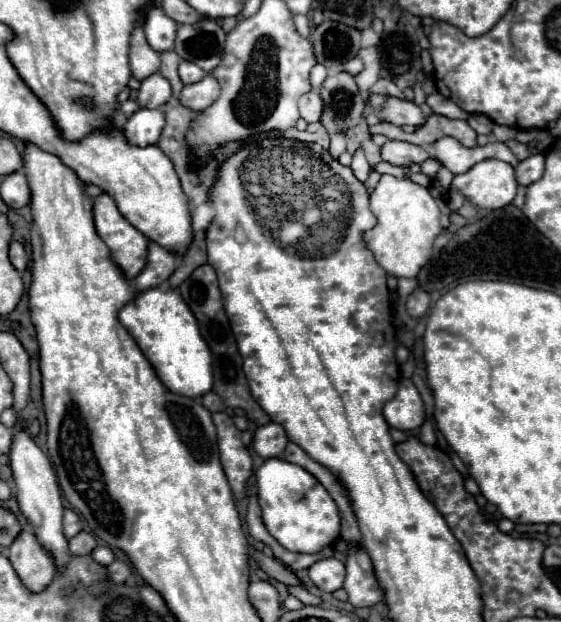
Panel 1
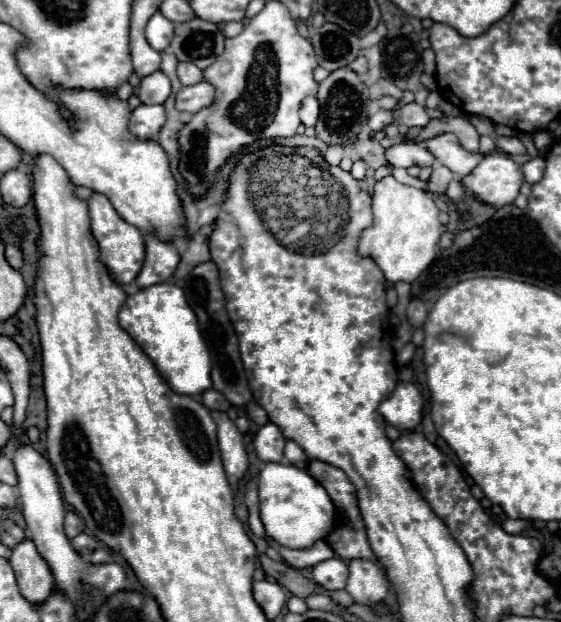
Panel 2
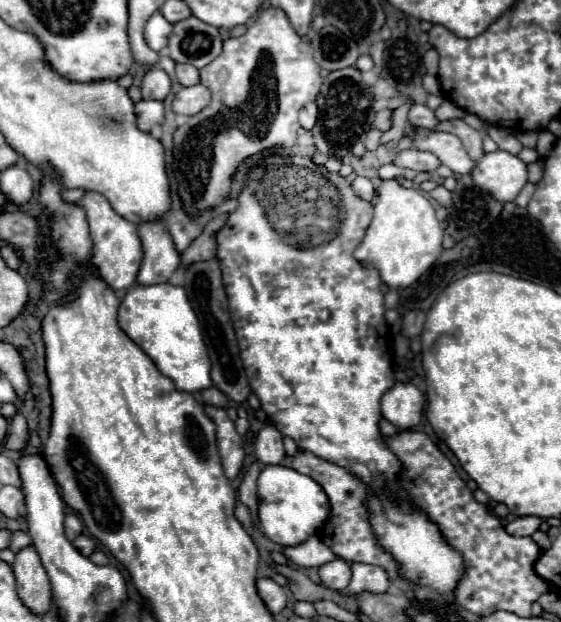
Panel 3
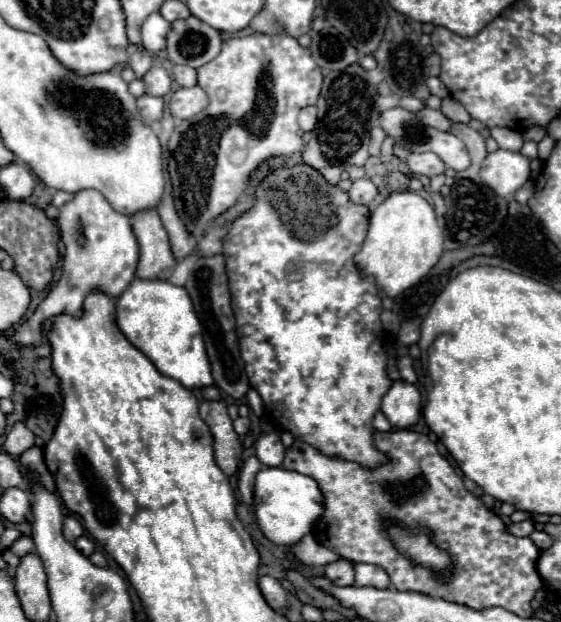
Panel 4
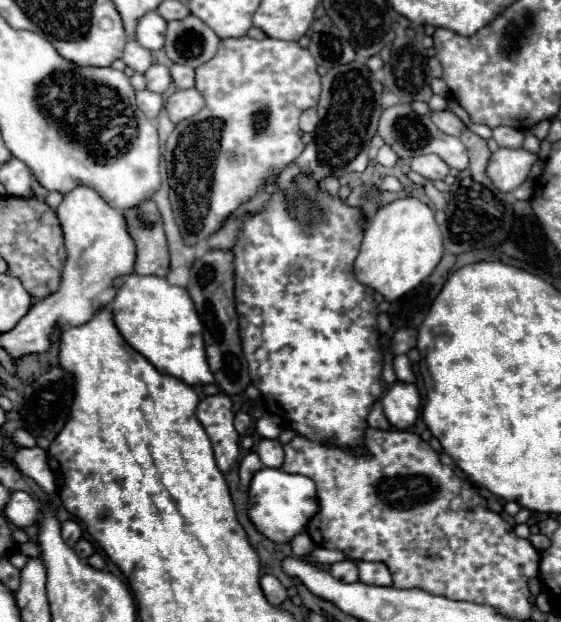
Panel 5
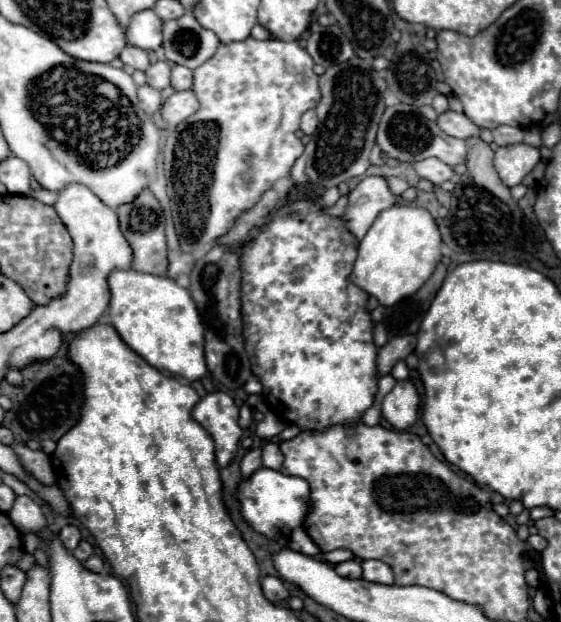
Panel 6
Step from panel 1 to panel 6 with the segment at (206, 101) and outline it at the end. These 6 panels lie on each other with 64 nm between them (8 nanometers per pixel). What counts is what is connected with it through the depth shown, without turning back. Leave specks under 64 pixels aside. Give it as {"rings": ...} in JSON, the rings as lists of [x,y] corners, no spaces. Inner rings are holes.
{"rings":[[[192,90],[174,92],[162,106],[162,118],[174,128],[176,124],[180,124],[188,116],[192,116],[198,108],[200,108],[200,104]]]}

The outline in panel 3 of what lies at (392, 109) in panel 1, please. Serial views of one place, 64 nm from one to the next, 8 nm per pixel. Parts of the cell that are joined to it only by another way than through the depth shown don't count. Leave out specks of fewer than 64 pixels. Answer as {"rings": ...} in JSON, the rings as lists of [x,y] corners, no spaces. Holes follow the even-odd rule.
{"rings":[[[412,104],[408,112],[408,122],[414,126],[422,126],[422,128],[434,128],[438,124],[438,118],[434,116],[434,112],[428,106]]]}

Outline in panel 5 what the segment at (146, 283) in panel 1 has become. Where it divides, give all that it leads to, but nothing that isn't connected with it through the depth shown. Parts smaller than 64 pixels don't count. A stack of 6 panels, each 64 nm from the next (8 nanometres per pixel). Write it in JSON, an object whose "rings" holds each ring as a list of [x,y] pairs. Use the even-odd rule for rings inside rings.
{"rings":[[[146,200],[144,204],[126,210],[124,216],[128,222],[128,232],[136,242],[134,272],[166,278],[170,272],[170,254],[162,218],[154,200]]]}

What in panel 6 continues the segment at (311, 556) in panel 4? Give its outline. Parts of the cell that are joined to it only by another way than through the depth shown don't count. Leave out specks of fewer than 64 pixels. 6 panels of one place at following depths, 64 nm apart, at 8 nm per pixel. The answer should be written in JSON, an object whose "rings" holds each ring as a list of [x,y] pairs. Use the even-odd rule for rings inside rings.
{"rings":[[[332,550],[332,552],[326,552],[322,554],[322,560],[330,562],[330,564],[340,564],[340,562],[346,562],[346,560],[352,560],[352,552],[348,550]]]}

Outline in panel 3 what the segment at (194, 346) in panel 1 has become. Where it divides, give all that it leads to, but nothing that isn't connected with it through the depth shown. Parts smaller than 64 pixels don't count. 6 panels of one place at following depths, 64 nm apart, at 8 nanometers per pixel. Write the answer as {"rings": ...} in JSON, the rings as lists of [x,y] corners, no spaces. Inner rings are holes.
{"rings":[[[136,284],[124,298],[118,310],[118,324],[120,328],[132,338],[134,344],[138,344],[156,364],[156,368],[168,376],[174,386],[180,392],[200,392],[212,386],[210,380],[210,358],[208,358],[208,350],[204,346],[202,340],[202,332],[200,332],[200,324],[196,314],[192,312],[192,306],[188,304],[188,296],[184,292],[182,286],[172,286],[172,284],[152,284],[152,286],[140,286]]]}

